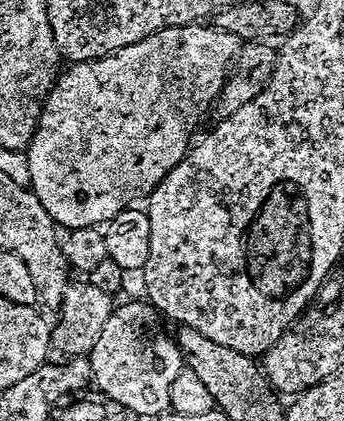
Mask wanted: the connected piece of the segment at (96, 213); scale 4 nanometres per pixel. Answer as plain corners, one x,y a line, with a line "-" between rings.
194,23
191,25
177,25
174,29
161,29
155,35
143,39
134,45
123,47
117,53
109,57
100,57
97,61
78,61
68,66
69,70
62,72
54,81
52,89
44,99
41,107
41,114
37,120
35,133
29,143
29,148
24,150
25,165
29,168
28,188
43,203
43,211
51,215
54,226
62,230
74,229
75,227
87,227
88,225
102,226
107,219
111,219
120,209
126,208
129,201
137,192
148,190
164,179
167,171
180,163
190,148
189,132
193,124
204,115
210,112
211,106
216,102
217,96
221,93
221,84
225,82
227,70
239,48
238,42
222,29
215,29
205,23

